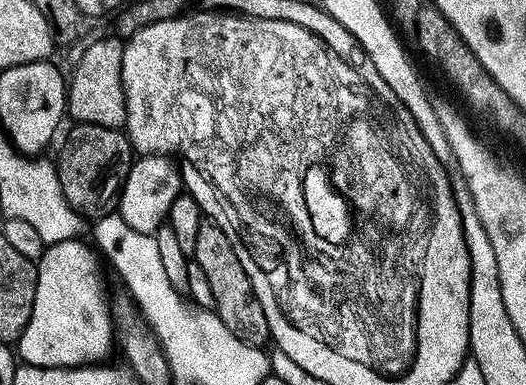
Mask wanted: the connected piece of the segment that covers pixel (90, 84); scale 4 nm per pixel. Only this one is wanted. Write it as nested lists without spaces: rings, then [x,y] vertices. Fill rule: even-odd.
[[[114,35],[103,37],[100,41],[95,41],[83,54],[79,57],[79,62],[75,65],[75,70],[72,71],[71,77],[69,73],[69,84],[67,86],[67,112],[68,118],[72,117],[72,122],[80,125],[100,125],[101,127],[109,127],[110,129],[123,129],[127,123],[127,108],[125,107],[125,95],[123,94],[123,46],[124,42]]]

